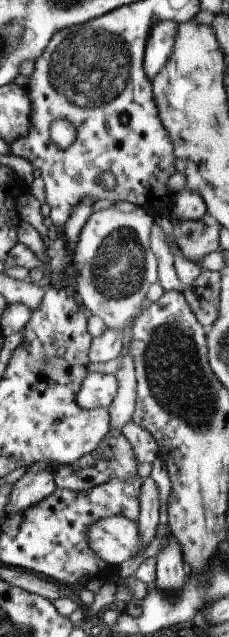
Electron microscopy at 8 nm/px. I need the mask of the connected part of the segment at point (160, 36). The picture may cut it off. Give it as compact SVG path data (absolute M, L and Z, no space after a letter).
M172 20L154 23L150 29L150 35L146 39L143 67L146 77L151 82L160 73L160 69L168 63L168 59L172 55L176 31L178 31L178 24Z

